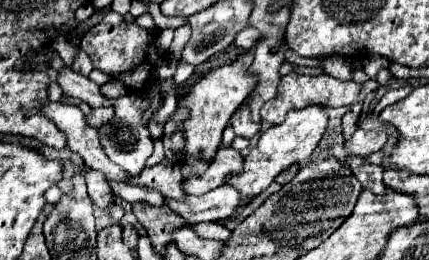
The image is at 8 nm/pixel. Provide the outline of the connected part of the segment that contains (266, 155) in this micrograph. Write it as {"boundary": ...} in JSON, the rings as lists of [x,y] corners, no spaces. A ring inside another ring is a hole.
{"boundary":[[[306,107],[306,111],[292,111],[292,115],[286,117],[284,123],[262,132],[258,145],[252,147],[248,157],[244,159],[242,171],[226,177],[226,183],[232,185],[234,189],[238,189],[240,199],[242,199],[238,209],[228,219],[236,219],[254,197],[258,197],[260,193],[264,193],[268,189],[268,185],[276,179],[276,175],[280,171],[284,171],[286,167],[290,167],[294,163],[300,163],[302,159],[308,159],[314,153],[314,149],[318,147],[320,139],[324,137],[326,123],[328,123],[328,117],[326,117],[324,107]]]}

